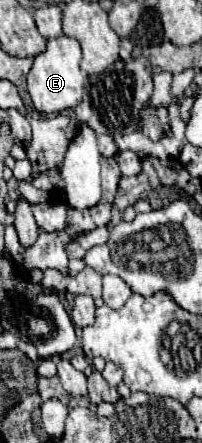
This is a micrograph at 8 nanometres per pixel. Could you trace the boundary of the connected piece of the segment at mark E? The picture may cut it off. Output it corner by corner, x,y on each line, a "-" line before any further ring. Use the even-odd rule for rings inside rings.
62,35
62,37
48,39
46,51
34,57
34,65
28,73
28,93
38,111
58,113
74,107
82,99
86,73
80,69
80,59
82,59
82,49
78,41
74,41
72,37

